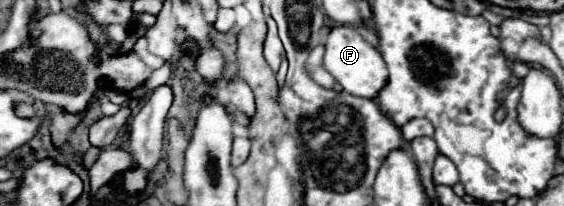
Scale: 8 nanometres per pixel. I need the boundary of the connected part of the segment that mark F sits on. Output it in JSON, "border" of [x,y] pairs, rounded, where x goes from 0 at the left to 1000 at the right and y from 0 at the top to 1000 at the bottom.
{"border":[[[596,121],[585,141],[578,180],[578,257],[574,257],[574,325],[592,364],[592,383],[610,422],[613,451],[663,481],[670,442],[688,393],[688,345],[681,286],[674,277],[670,238],[663,238],[628,131]]]}

